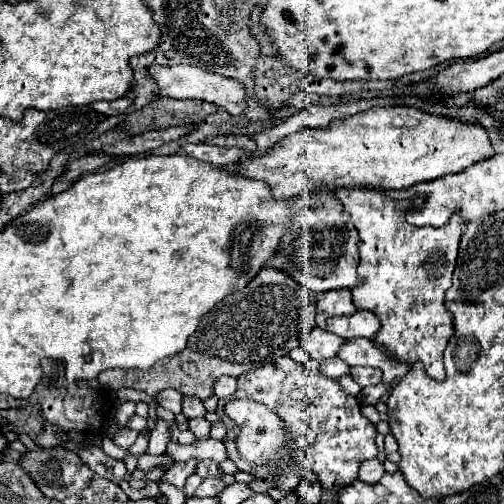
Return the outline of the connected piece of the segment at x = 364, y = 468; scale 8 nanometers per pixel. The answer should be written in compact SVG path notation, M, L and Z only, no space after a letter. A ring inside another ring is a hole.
M372 458L372 460L364 460L362 466L360 466L360 480L364 482L378 482L380 478L384 476L384 466L378 458Z

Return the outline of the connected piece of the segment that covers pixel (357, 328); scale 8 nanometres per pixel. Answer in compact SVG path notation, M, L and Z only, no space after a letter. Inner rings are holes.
M356 312L352 316L336 316L326 324L326 330L338 334L340 338L372 338L378 332L380 320L372 312Z

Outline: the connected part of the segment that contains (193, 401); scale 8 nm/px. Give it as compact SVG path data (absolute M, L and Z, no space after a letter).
M184 396L182 400L182 412L188 416L188 418L198 418L198 416L204 416L206 410L204 410L204 404L200 398L194 398L194 396Z

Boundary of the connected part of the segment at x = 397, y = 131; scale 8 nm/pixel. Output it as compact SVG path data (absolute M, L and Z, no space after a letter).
M394 106L394 108L370 108L362 114L354 114L344 120L330 122L328 128L302 128L302 132L282 138L274 148L260 156L238 162L238 174L262 180L270 186L276 200L286 200L302 192L316 192L318 188L384 188L404 190L418 182L428 182L446 174L462 172L464 168L490 158L492 146L484 128L476 124L458 122L444 116L432 116L418 108Z

